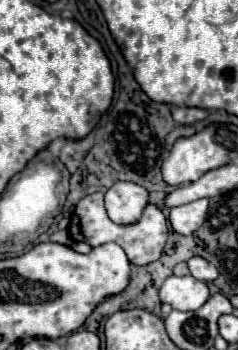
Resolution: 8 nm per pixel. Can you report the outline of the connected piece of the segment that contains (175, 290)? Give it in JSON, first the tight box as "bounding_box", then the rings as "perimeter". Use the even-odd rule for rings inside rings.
{"bounding_box":[160,275,210,311],"perimeter":[[[170,275],[160,287],[160,301],[180,311],[200,309],[208,301],[208,297],[210,297],[208,285],[204,281],[194,279],[192,275],[184,277]]]}

